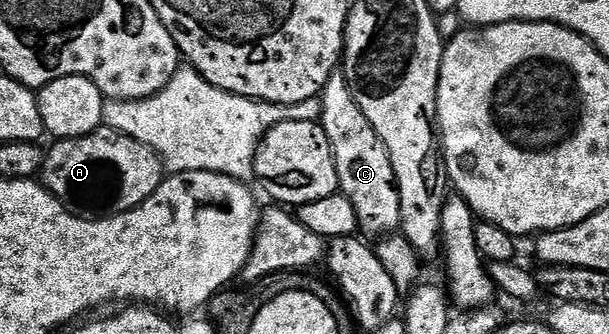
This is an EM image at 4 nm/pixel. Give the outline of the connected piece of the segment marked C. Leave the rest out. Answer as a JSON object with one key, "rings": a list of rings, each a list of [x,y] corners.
{"rings":[[[344,73],[332,74],[319,97],[321,99],[319,121],[323,132],[327,132],[327,140],[335,156],[337,188],[340,194],[351,200],[360,233],[370,234],[365,236],[373,240],[394,233],[401,224],[401,201],[397,191],[395,168],[391,168],[391,156],[379,132],[375,132],[371,120],[363,116],[363,108],[355,104],[355,96],[351,96],[351,88]]]}

